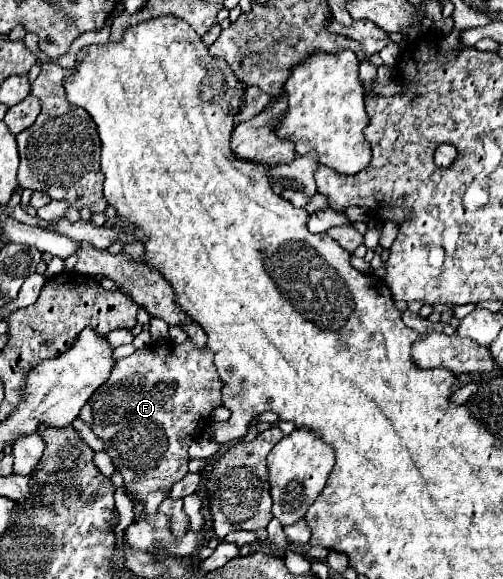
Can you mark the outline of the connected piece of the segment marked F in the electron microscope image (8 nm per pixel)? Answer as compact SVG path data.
M189 340L183 344L153 342L141 350L135 350L131 356L117 360L107 382L99 386L99 390L95 390L95 394L87 400L87 406L83 406L79 418L89 424L97 438L105 444L107 454L123 476L129 500L143 506L141 514L135 514L135 522L157 514L157 508L163 498L169 496L171 486L189 472L187 448L209 426L211 410L221 406L221 386L223 382L213 364L211 348L199 350Z

